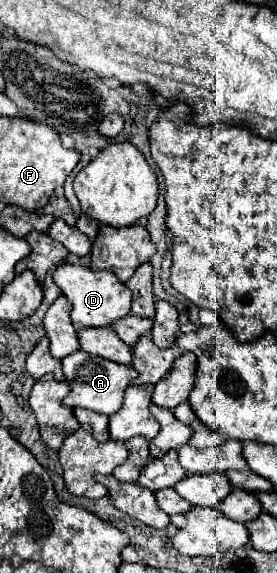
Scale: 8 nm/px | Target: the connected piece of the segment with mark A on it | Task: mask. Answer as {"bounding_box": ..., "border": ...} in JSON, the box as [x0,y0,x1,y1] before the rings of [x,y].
{"bounding_box":[61,351,135,415],"border":[[[75,351],[67,357],[61,359],[63,363],[63,373],[65,373],[65,381],[69,383],[71,391],[65,397],[65,405],[69,407],[85,407],[91,411],[99,411],[103,415],[113,415],[115,411],[121,409],[123,405],[123,393],[127,389],[127,385],[131,383],[131,379],[135,379],[135,369],[129,365],[119,365],[107,359],[99,359],[91,353],[85,351]]]}

